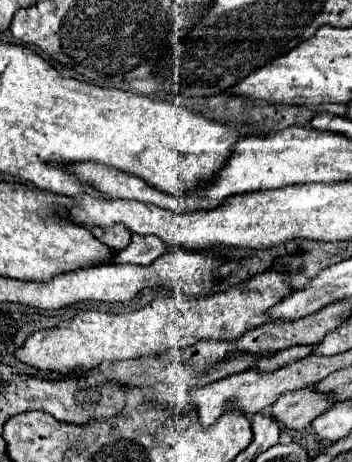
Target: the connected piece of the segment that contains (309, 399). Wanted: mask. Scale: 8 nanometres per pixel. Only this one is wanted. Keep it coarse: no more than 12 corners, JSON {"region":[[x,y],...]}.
{"region":[[288,392],[270,412],[288,430],[304,430],[334,406],[332,394]]}

